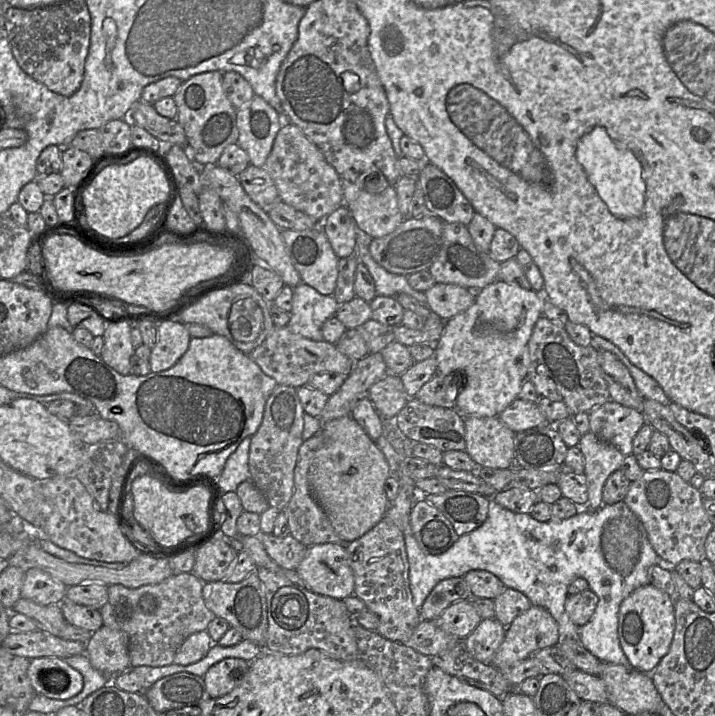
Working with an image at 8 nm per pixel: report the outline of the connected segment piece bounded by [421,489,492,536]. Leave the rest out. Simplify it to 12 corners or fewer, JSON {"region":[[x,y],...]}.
{"region":[[451,489],[421,496],[458,536],[485,522],[492,499]]}

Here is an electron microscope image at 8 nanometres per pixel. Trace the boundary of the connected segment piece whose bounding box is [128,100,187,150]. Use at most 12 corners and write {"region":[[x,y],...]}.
{"region":[[140,100],[128,119],[159,139],[163,150],[187,146],[179,122]]}

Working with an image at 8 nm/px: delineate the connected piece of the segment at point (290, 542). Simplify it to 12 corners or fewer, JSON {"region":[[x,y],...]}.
{"region":[[260,533],[270,558],[296,570],[308,551],[290,534],[281,538]]}

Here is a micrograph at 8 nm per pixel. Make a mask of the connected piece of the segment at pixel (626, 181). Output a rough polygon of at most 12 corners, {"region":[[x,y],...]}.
{"region":[[596,126],[575,155],[611,214],[643,213],[641,165]]}

